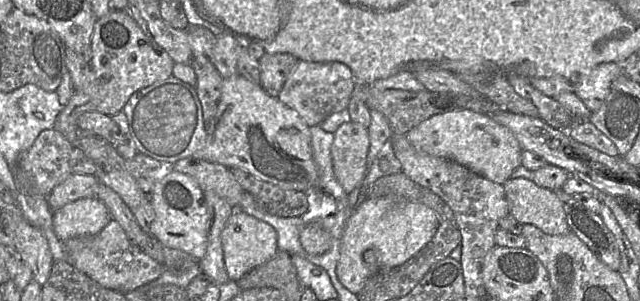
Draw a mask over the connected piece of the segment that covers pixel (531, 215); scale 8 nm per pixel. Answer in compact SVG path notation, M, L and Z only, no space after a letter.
M509 178L502 186L509 213L521 224L532 224L548 235L570 232L556 192L539 187L526 178Z

